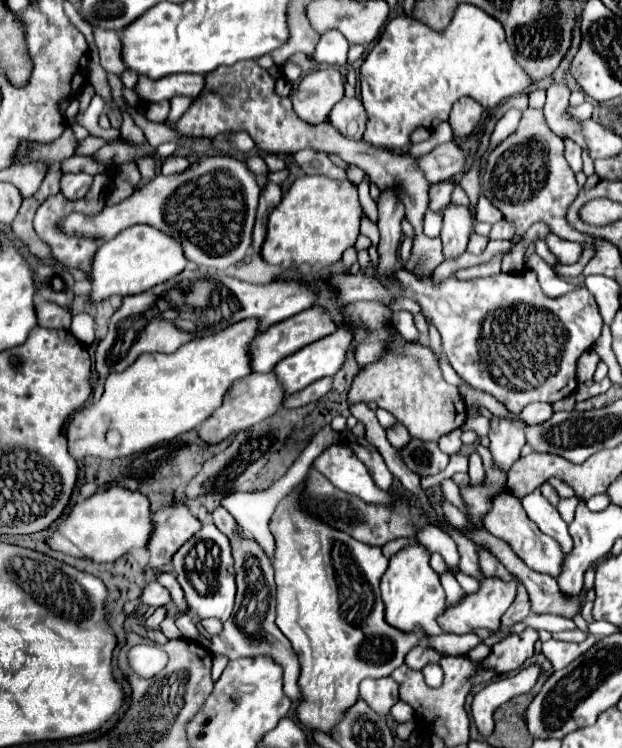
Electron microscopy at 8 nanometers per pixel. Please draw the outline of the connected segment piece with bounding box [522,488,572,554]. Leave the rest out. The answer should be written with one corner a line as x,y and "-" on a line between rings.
540,488
534,490
532,494
522,498
522,506
528,514
528,518
538,524
538,528
548,534
550,538
554,538
564,554
572,552
572,536
568,534
568,524
560,518
558,510
550,506
550,502
542,496

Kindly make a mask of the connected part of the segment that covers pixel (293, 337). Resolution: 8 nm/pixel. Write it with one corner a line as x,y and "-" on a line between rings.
320,306
308,308
306,312
300,312
298,316
292,316
290,320
282,320
274,326
270,326
266,332
262,332
258,336
258,340
254,340
254,370
256,372
272,372
276,368
276,364
280,360
284,360
286,356
302,350
304,346
330,336
338,330
338,324
334,322
334,318

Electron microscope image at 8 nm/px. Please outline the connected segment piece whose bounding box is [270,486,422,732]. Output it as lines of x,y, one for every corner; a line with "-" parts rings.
296,486
274,510
270,520
270,530
276,540
274,554
274,572
276,572
276,624
282,634
292,642
294,652
300,658
302,674
300,688
304,702
298,706
298,718
308,728
318,728
330,732
334,724
338,724
342,712
358,700
358,684
364,678
382,678
388,676
394,668
404,662
404,656
410,648
420,644
418,636
402,636
402,632
394,632
384,620
384,604
380,598
380,576
386,572
390,558
382,554
380,548
362,544
344,532
338,532
314,516
308,516
298,508
300,486

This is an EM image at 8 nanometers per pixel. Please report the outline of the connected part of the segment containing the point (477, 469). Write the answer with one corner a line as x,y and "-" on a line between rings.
472,452
470,454
470,484
478,484
478,480
482,480
482,460
480,460
480,454
478,452

